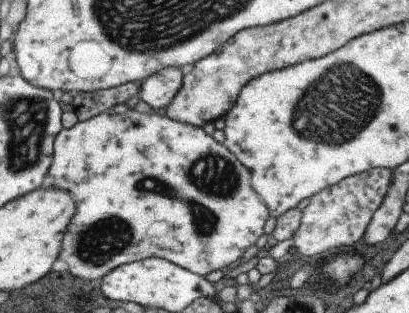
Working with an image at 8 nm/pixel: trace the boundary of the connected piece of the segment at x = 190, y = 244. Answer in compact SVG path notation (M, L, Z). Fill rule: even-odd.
M128 109L121 114L100 113L94 118L78 121L74 128L63 128L61 134L57 136L54 162L53 166L50 167L49 175L50 180L53 182L51 186L70 192L74 196L74 200L77 201L78 206L77 215L74 216L69 230L66 231L59 258L66 262L68 270L72 275L87 280L104 278L115 268L121 267L126 263L146 260L150 257L160 257L172 261L202 276L208 276L210 272L216 272L217 270L222 271L226 268L232 268L241 262L244 252L250 246L256 246L255 244L258 242L258 238L264 234L264 226L266 226L266 222L268 222L268 218L271 216L269 205L254 189L250 169L246 168L246 165L242 164L242 161L238 160L228 150L228 146L216 142L212 135L204 132L204 128L172 120L172 118L160 114L160 112L141 113Z

